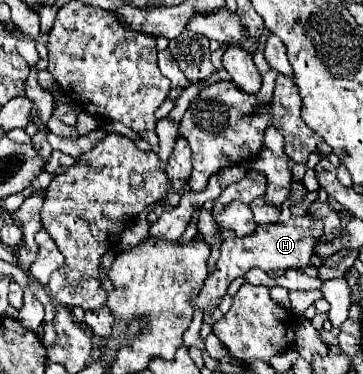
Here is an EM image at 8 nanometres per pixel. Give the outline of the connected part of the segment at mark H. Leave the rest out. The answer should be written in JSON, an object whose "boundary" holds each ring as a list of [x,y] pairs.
{"boundary":[[[308,215],[302,217],[290,217],[284,225],[258,225],[258,229],[248,237],[236,237],[230,231],[220,231],[222,243],[220,243],[220,257],[216,261],[214,271],[206,277],[202,283],[202,289],[198,297],[192,299],[192,307],[200,311],[208,311],[218,307],[220,299],[226,295],[228,285],[240,277],[246,275],[252,267],[260,267],[262,271],[276,271],[276,269],[294,269],[294,267],[308,267],[312,251],[316,241],[322,237],[322,221],[312,219]]]}

